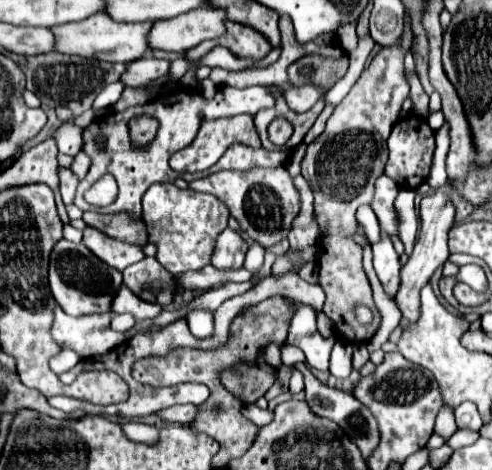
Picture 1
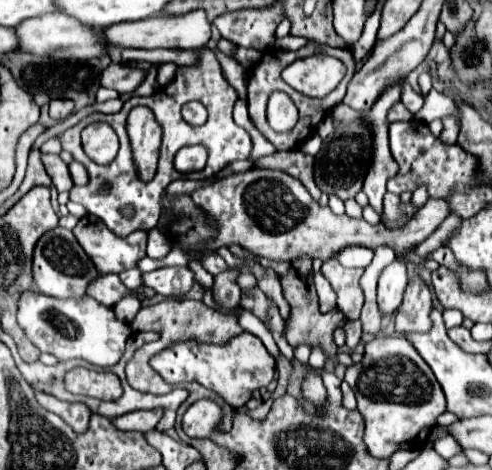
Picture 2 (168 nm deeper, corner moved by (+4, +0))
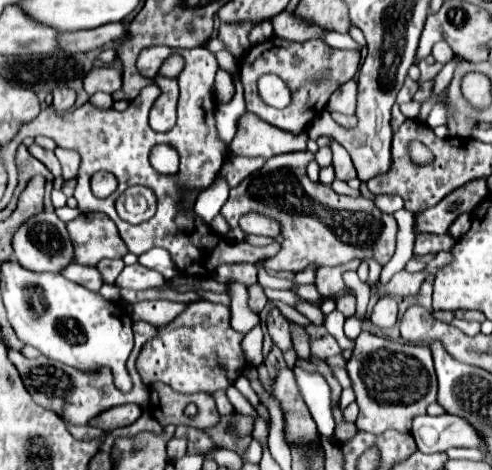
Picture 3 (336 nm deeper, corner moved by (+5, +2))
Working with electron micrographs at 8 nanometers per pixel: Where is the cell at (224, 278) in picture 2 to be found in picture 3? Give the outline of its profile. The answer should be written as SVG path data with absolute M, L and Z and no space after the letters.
M206 299L192 301L174 321L158 327L156 335L142 345L136 369L146 387L152 383L166 383L178 393L214 393L226 389L242 375L246 367L246 357L240 349L242 337L242 333L230 327L228 307Z

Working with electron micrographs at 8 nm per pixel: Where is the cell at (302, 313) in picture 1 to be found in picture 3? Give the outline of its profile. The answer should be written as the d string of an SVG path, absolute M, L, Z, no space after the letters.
M294 367L294 375L298 381L298 389L318 425L318 431L324 437L332 437L334 435L334 417L332 417L332 409L330 409L330 387L324 381L322 375L318 373L306 373L302 369Z

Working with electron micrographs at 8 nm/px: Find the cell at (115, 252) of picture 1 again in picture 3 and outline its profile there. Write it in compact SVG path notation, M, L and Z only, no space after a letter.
M82 213L66 223L74 245L74 263L96 265L100 259L120 259L128 253L118 229L104 213Z

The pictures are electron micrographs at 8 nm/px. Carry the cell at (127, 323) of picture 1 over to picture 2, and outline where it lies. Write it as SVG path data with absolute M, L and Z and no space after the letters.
M123 299L119 305L113 307L113 311L115 311L117 319L123 319L125 323L131 323L131 319L137 315L139 307L141 307L139 301L135 301L135 299Z

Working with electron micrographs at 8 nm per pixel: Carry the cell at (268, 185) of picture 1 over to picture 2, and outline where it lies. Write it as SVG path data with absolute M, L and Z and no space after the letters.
M259 167L243 173L227 173L225 177L213 177L209 185L195 189L191 199L209 215L213 215L213 224L218 229L217 239L209 241L203 251L237 243L259 257L287 263L299 255L327 261L345 245L365 245L375 249L377 245L385 243L399 253L427 239L449 215L449 207L443 199L429 199L405 227L391 231L381 223L369 225L365 219L351 219L347 215L337 217L329 207L321 207L317 201L313 201L299 179L293 179L279 169Z

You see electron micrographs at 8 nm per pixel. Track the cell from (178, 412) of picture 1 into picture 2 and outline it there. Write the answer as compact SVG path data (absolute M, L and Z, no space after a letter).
M155 409L155 411L131 411L127 415L115 417L113 425L117 429L123 429L123 431L145 433L145 431L155 429L155 425L159 423L161 417L163 417L163 409Z

